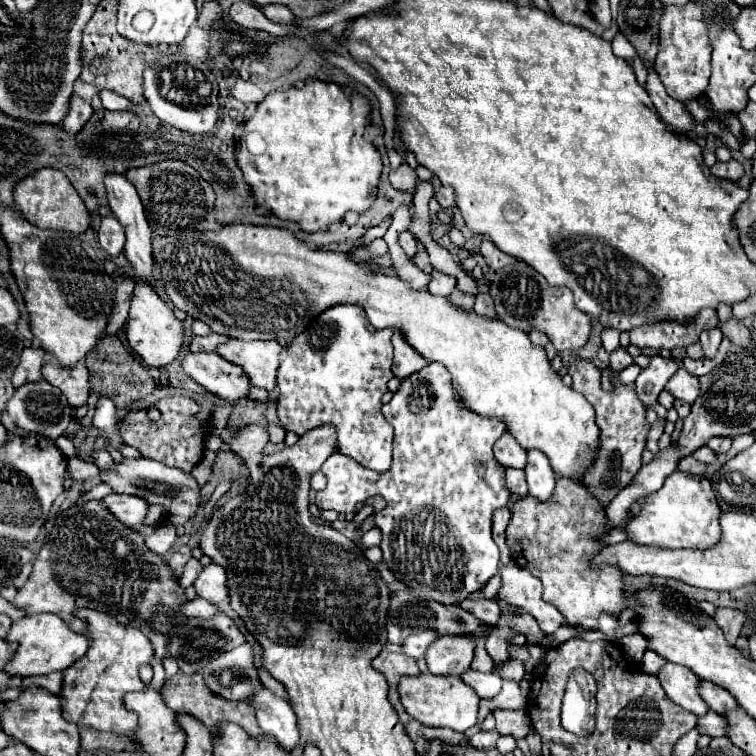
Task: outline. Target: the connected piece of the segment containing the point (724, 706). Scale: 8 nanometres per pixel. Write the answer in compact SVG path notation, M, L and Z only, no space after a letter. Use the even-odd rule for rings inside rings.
M705 680L701 684L701 688L699 688L699 694L709 704L709 708L713 708L719 714L725 714L729 710L737 710L739 708L737 700L729 692L725 692L723 688L717 688L715 684L709 684Z

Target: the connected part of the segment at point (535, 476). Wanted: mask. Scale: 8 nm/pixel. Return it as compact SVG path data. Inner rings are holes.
M529 450L527 452L527 466L525 466L525 476L527 476L527 486L529 486L529 496L533 496L539 502L547 502L553 496L555 490L555 476L549 468L549 460L545 460L543 452Z

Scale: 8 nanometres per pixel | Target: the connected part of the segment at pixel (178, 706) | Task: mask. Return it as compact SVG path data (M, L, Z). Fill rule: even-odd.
M179 672L177 676L165 680L165 688L161 690L161 694L165 696L165 702L169 704L169 708L173 708L175 712L183 712L183 714L195 716L197 720L201 720L201 722L207 726L209 732L217 732L217 728L219 728L217 724L221 724L221 722L235 722L235 724L239 724L249 736L255 736L255 738L257 738L257 736L265 736L265 732L263 732L263 730L259 728L259 724L257 724L255 710L253 710L253 706L251 706L249 700L239 700L239 702L235 702L235 700L223 700L221 696L217 696L215 692L211 692L211 690L205 686L201 674L185 676L183 672Z

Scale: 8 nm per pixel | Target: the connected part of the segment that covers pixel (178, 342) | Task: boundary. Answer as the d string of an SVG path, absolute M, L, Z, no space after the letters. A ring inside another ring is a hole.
M141 284L135 286L135 296L127 318L127 344L135 354L143 358L145 364L153 368L163 368L171 364L185 344L185 322L173 314L173 308L165 300L161 300L153 286L149 288L141 288Z

